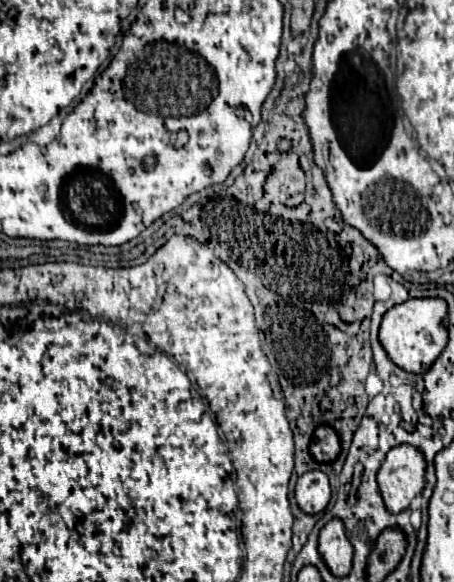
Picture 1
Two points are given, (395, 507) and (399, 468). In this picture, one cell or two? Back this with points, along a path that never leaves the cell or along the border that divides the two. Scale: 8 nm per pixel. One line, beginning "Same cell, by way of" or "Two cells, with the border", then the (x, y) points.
Same cell, by way of (399, 486)

